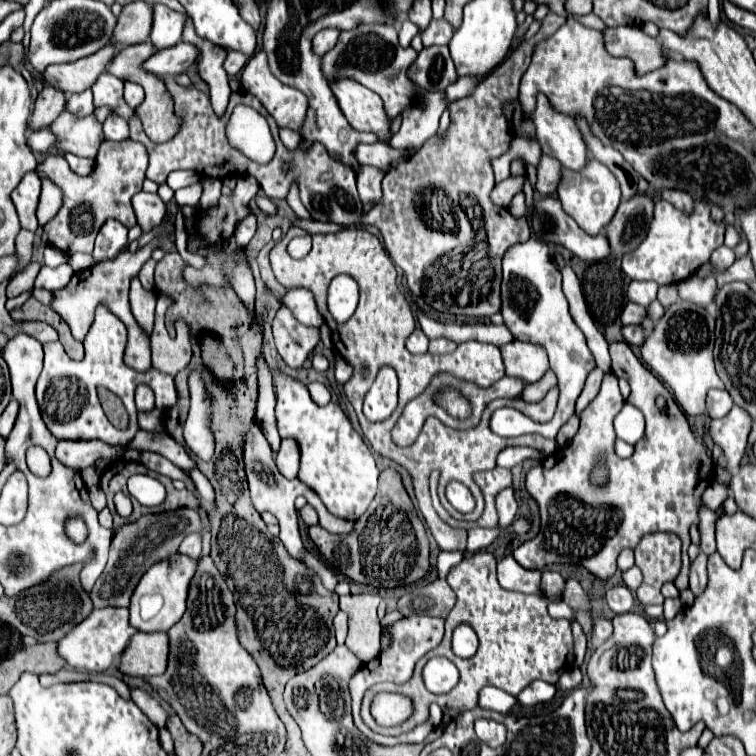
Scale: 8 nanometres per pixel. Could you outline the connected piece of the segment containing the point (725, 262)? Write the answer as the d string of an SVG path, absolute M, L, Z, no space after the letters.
M722 245L722 247L718 247L714 253L712 253L712 257L710 257L710 263L716 267L716 269L724 269L724 267L730 267L732 263L734 263L734 251L730 249L730 247L726 247L726 245Z

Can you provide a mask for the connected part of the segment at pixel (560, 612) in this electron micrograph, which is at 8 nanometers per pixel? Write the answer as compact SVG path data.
M550 601L548 603L548 613L552 615L552 617L566 617L568 619L568 615L572 615L572 609L564 603L564 601Z

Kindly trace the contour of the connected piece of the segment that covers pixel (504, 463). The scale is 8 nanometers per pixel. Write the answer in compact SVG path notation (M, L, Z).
M506 447L498 455L498 465L504 469L512 469L514 465L536 457L536 451L532 447Z

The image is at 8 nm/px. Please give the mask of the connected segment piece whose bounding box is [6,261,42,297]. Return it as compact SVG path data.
M30 261L22 271L18 271L18 273L12 277L12 281L10 281L8 287L6 287L6 295L8 295L8 297L16 297L16 295L20 295L22 291L32 291L34 279L36 279L40 267L42 267L40 263Z

